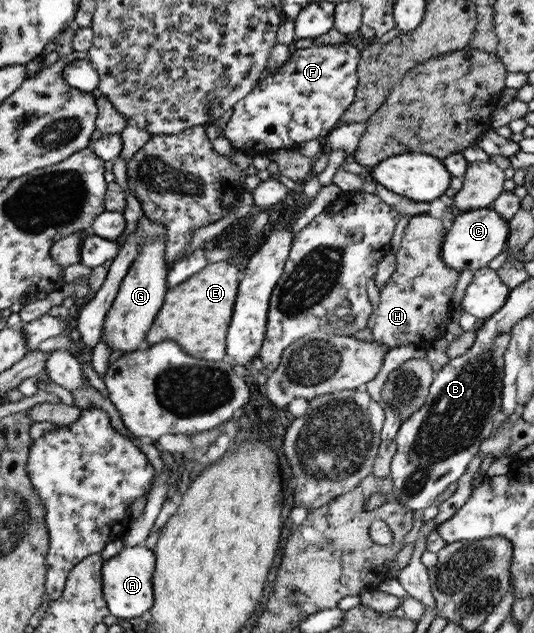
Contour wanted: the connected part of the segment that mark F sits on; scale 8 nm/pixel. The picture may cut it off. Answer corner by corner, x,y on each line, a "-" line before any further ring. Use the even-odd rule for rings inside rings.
351,42
296,49
286,63
272,65
270,74
262,82
258,82
244,101
237,103
232,118
223,130
225,138
235,150
252,154
266,154
269,150
298,147
301,143
318,137
324,140
328,133
339,126
342,114
353,104
359,80
359,61
359,47

